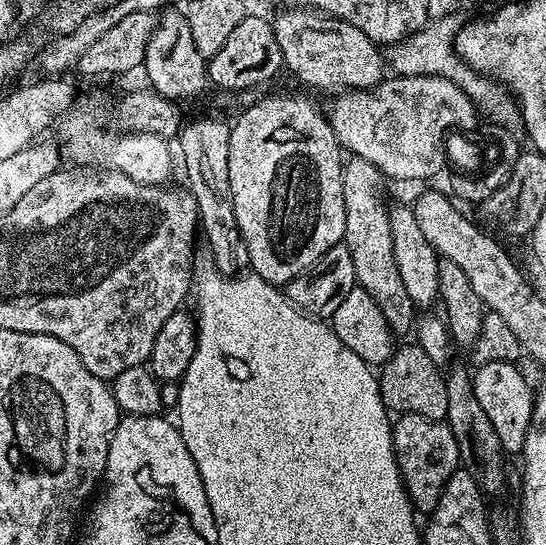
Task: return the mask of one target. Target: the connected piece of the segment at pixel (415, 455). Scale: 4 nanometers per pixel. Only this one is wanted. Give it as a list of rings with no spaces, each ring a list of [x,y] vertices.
[[[418,415],[400,416],[393,423],[393,448],[401,470],[401,480],[409,500],[413,502],[414,512],[429,516],[435,505],[439,505],[439,497],[443,497],[443,489],[449,478],[459,470],[461,461],[459,445],[455,445],[449,424]]]

